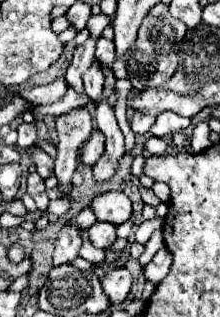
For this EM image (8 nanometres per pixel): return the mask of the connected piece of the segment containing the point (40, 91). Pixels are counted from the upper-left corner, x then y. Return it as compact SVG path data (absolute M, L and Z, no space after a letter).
M57 79L49 85L43 87L31 87L31 89L19 89L17 93L29 101L31 105L51 105L55 101L59 101L67 91L67 81L65 79Z

